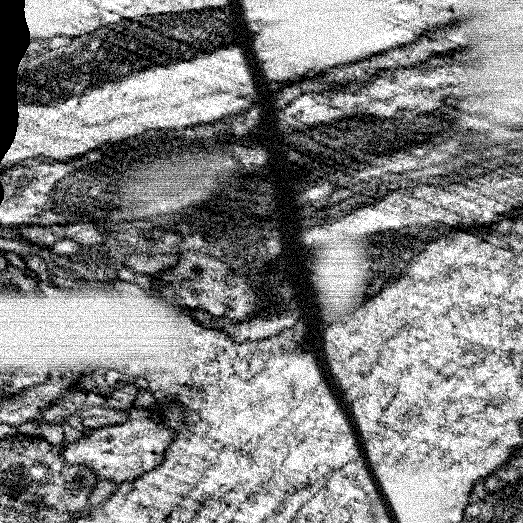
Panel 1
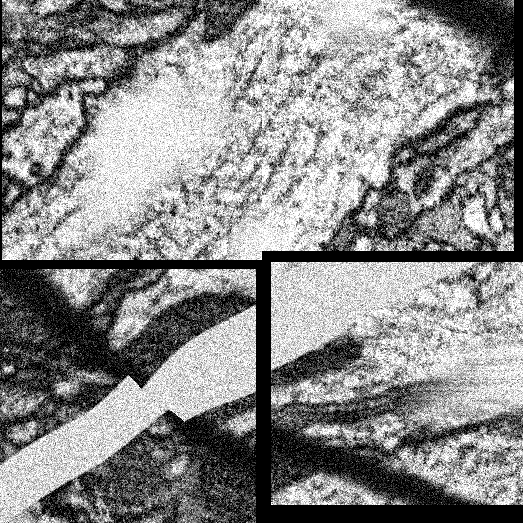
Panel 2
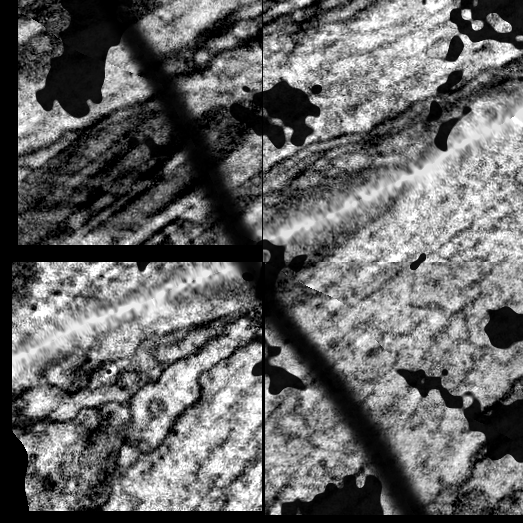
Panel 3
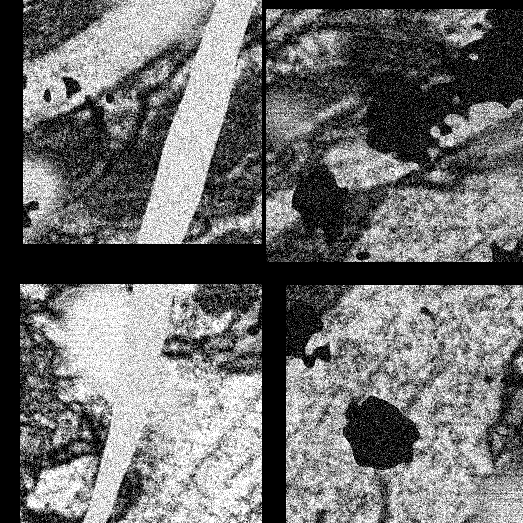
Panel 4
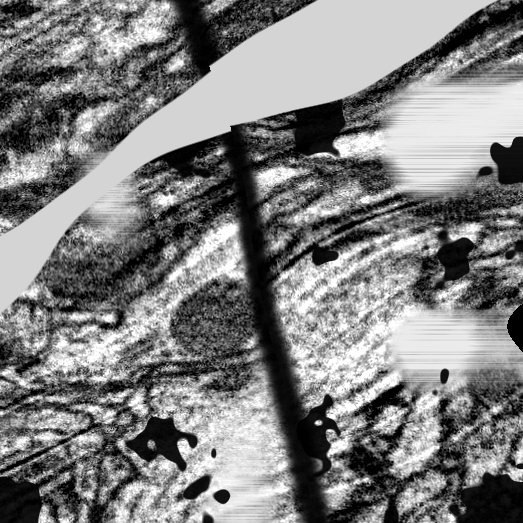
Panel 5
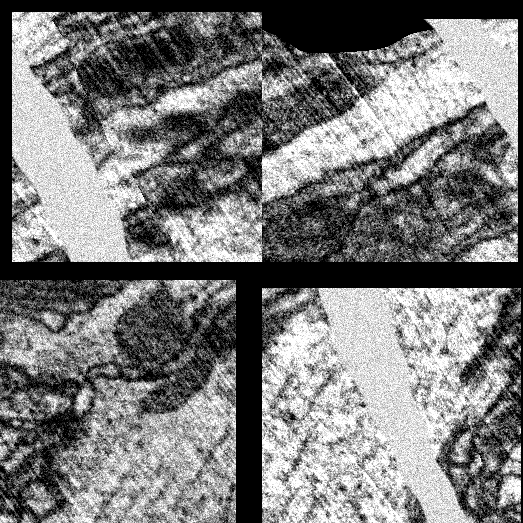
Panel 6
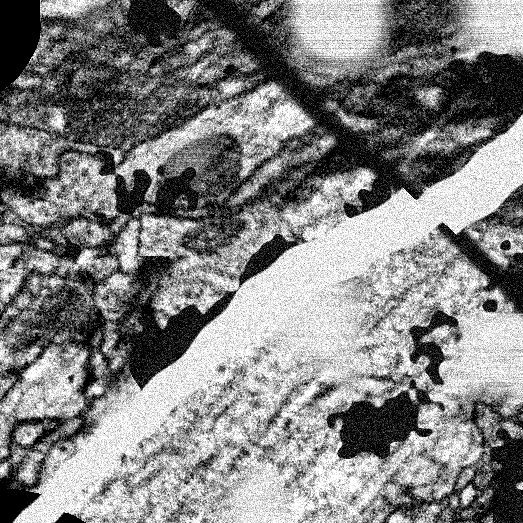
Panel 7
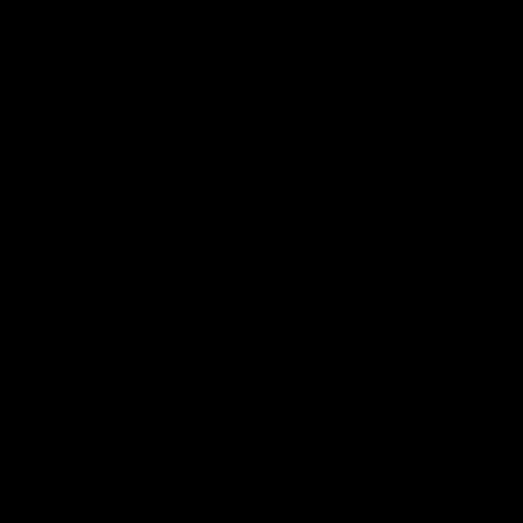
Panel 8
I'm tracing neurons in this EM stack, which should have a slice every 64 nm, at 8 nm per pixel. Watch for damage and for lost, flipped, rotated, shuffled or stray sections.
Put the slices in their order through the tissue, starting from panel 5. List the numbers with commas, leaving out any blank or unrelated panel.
5, 7, 6, 4, 1, 2, 3

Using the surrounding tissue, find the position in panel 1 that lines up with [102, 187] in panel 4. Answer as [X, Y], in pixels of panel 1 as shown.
[197, 208]

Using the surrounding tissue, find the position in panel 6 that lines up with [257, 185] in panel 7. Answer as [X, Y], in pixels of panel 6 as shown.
[206, 337]

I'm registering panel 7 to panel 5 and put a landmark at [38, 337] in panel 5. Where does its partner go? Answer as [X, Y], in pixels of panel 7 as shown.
[51, 167]

